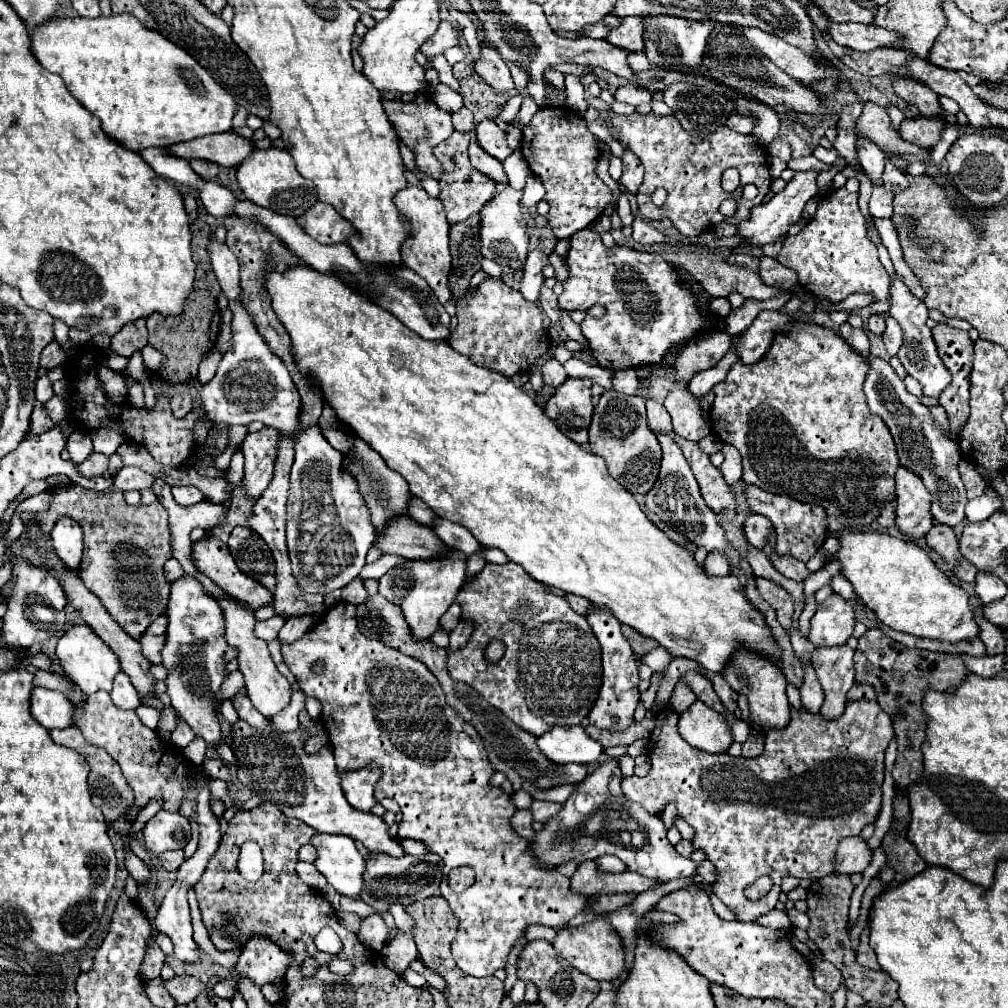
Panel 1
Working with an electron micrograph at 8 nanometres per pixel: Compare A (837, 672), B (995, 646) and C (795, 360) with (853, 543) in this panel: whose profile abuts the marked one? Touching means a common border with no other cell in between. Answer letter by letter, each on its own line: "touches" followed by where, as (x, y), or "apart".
A: apart
B: touches (976, 622)
C: touches (851, 530)

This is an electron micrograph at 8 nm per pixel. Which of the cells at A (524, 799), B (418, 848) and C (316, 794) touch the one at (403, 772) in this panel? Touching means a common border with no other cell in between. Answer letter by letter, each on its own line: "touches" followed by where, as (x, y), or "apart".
A: touches (512, 803)
B: touches (417, 841)
C: touches (333, 757)

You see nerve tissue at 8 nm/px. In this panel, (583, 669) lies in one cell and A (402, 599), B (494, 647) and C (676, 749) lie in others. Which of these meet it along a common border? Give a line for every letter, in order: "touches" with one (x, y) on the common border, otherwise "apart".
A: touches (459, 590)
B: touches (487, 645)
C: apart

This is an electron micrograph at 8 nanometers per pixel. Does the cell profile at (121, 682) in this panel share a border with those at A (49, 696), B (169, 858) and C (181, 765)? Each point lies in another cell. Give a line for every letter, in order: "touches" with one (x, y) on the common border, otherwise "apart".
A: apart
B: apart
C: touches (119, 707)

